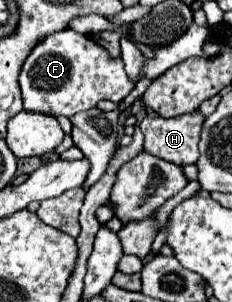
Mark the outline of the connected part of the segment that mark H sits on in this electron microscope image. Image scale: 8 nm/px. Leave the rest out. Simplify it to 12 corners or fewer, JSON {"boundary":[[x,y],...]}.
{"boundary":[[204,116],[140,122],[146,152],[196,164]]}

